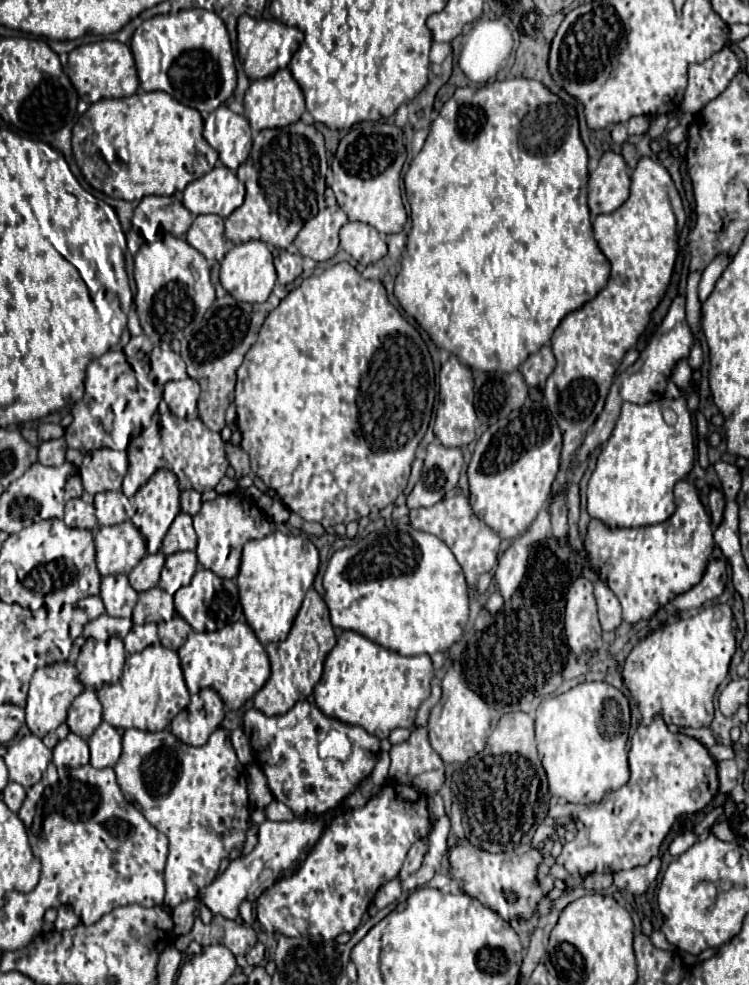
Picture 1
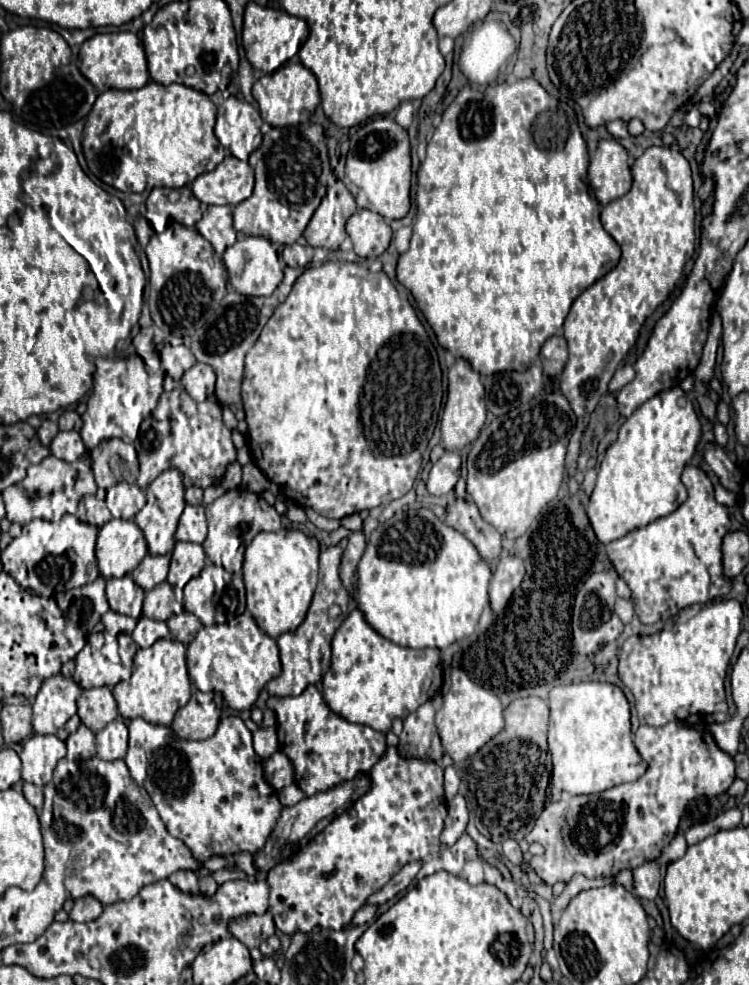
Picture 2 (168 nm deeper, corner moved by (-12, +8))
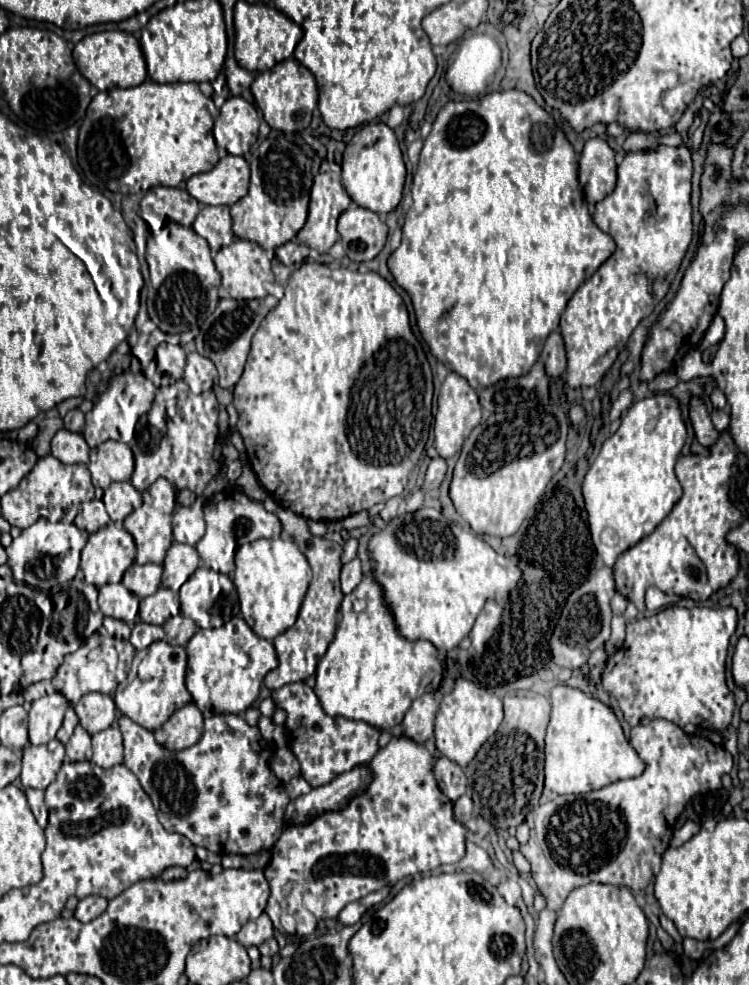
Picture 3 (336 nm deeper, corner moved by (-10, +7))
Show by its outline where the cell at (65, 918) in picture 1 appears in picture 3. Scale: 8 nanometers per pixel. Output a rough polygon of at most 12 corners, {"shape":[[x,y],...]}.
{"shape":[[86,896],[78,902],[74,916],[90,922],[100,916],[108,900],[102,896]]}

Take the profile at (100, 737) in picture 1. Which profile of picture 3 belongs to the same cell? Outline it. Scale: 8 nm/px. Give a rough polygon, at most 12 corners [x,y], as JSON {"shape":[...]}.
{"shape":[[118,728],[94,734],[92,760],[100,768],[122,764]]}

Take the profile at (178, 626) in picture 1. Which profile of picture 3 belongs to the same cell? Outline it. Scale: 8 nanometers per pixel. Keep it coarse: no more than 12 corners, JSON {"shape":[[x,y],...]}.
{"shape":[[186,616],[166,620],[166,642],[186,646],[198,626]]}

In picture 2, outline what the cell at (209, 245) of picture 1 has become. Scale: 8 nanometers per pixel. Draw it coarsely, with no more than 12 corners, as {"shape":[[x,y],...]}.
{"shape":[[210,205],[196,229],[218,257],[236,241],[230,205]]}

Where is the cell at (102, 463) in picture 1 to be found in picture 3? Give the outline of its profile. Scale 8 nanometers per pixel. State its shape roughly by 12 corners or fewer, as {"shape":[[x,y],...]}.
{"shape":[[108,440],[92,450],[92,484],[130,480],[134,455]]}

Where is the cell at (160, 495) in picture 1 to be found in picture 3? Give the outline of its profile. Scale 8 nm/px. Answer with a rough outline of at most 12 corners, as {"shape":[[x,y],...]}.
{"shape":[[158,478],[124,530],[136,564],[162,564],[172,544],[176,488]]}

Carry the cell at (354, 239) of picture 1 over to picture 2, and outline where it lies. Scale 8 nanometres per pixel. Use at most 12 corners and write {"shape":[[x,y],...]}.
{"shape":[[368,209],[346,231],[360,257],[380,257],[392,241],[388,221]]}

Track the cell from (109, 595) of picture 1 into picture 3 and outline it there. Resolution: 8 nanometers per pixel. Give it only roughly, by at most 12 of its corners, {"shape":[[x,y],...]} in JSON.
{"shape":[[106,584],[98,590],[104,616],[132,624],[140,599],[124,584]]}

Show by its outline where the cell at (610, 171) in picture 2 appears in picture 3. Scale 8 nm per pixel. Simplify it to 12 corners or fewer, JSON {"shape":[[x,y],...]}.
{"shape":[[602,138],[584,144],[578,180],[586,202],[616,186],[614,150]]}

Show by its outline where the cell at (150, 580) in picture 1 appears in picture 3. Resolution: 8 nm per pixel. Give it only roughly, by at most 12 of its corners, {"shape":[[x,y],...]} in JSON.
{"shape":[[132,564],[122,584],[138,598],[160,588],[160,564]]}

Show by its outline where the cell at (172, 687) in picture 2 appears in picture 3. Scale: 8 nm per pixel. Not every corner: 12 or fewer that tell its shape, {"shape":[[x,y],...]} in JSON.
{"shape":[[140,650],[114,702],[158,730],[192,696],[186,652]]}

